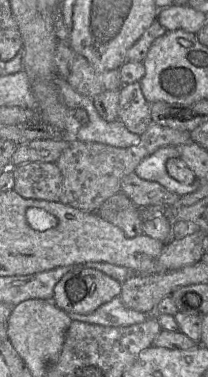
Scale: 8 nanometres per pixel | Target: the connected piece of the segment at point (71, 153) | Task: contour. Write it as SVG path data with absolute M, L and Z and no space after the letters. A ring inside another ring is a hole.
M152 122L136 145L126 148L98 142L69 139L68 146L56 161L62 175L62 194L59 202L86 212L96 212L102 203L120 192L122 179L134 172L137 165L156 150L180 146L191 140L190 132L179 131Z

